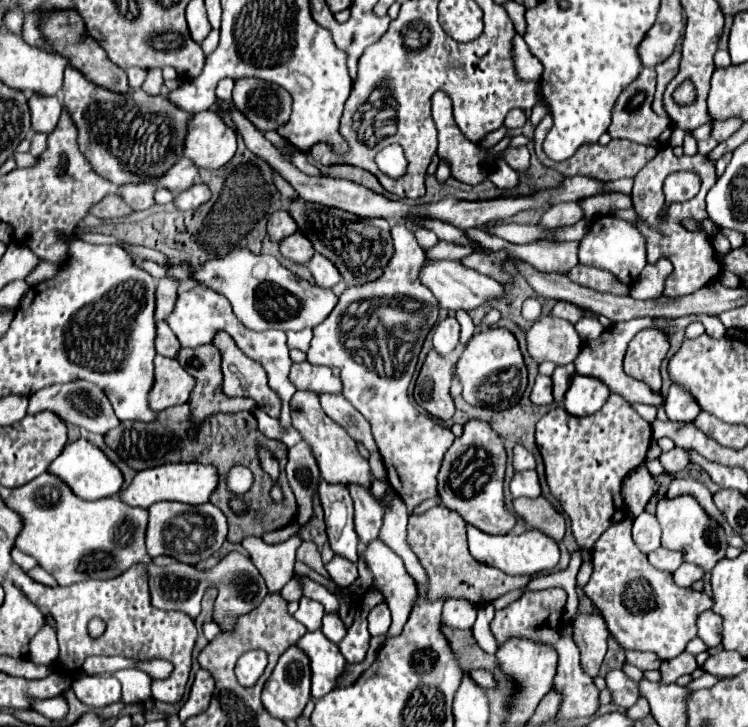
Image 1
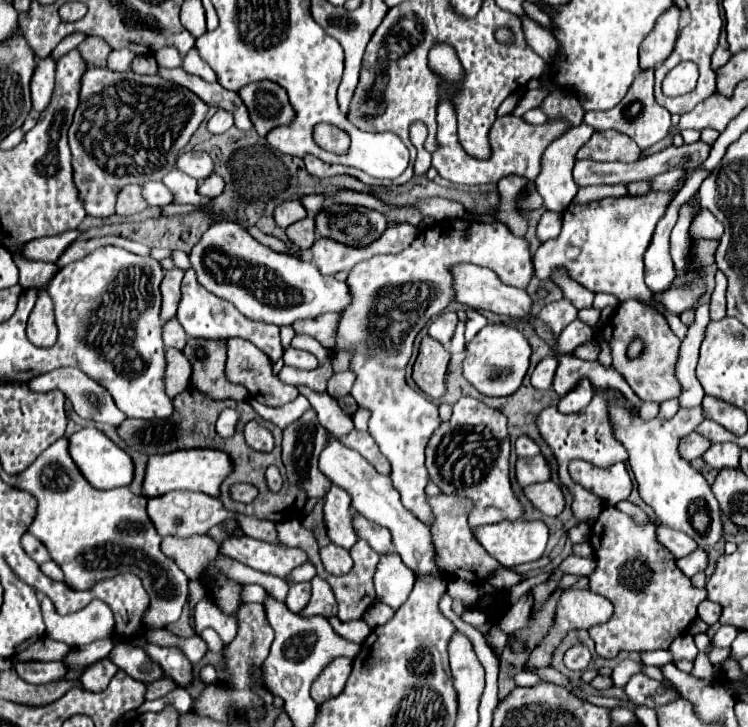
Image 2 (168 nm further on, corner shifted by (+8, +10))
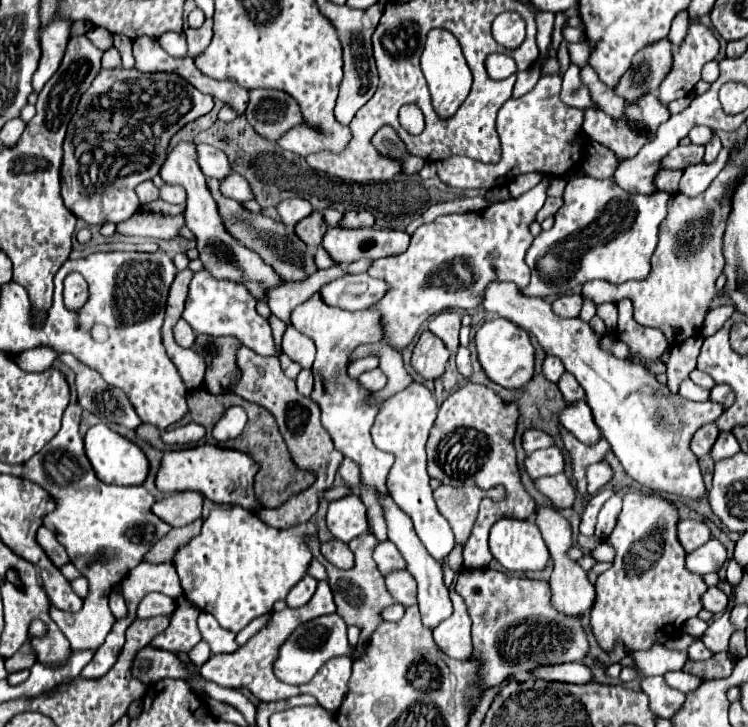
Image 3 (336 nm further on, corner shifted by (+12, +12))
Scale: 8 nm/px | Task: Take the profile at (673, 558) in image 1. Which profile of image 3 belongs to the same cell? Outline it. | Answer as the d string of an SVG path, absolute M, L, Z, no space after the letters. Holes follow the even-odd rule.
M680 520L678 538L686 552L694 552L712 538L712 532L704 520Z

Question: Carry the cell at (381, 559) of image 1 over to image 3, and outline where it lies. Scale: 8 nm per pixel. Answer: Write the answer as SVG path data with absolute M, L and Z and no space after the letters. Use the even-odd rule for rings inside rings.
M392 572L386 576L388 592L394 596L396 602L402 606L414 606L416 604L416 580L412 580L410 572Z

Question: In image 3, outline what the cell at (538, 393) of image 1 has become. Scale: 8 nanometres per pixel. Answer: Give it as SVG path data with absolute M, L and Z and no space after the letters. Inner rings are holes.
M546 356L544 366L542 366L542 372L544 372L544 376L546 376L548 380L558 382L560 376L564 374L564 364L562 364L556 356Z

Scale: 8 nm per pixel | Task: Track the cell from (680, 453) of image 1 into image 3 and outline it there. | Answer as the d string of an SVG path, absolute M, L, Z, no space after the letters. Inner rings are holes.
M706 424L706 426L702 426L702 428L694 434L694 440L692 440L690 448L692 448L692 452L700 458L700 456L704 456L704 454L708 454L708 452L712 450L712 444L716 442L716 438L718 438L718 428L716 428L716 424Z

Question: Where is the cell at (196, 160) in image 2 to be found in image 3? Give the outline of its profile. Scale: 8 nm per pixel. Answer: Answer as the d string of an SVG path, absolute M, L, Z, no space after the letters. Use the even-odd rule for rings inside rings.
M208 144L198 146L198 164L200 164L204 176L208 176L208 178L224 180L232 172L228 156L222 150L208 146Z

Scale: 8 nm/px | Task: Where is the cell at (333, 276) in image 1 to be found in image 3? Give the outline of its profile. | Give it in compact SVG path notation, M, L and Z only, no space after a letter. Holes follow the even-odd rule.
M328 228L322 246L326 252L346 268L350 262L360 258L384 258L398 256L408 250L410 236L400 230L374 230L374 228Z

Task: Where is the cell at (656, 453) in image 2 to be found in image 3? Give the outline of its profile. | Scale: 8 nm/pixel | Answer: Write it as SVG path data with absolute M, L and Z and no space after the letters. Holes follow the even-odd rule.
M512 282L488 284L482 306L536 336L546 354L560 356L564 368L574 374L584 388L586 402L592 408L598 428L602 428L602 436L608 440L614 456L620 460L628 476L650 490L676 492L690 500L698 500L706 494L698 458L690 450L690 440L698 428L716 422L722 416L724 406L710 400L692 402L680 394L670 394L648 368L630 360L618 360L610 352L602 350L602 334L594 332L588 322L578 316L556 316L550 302L544 298L522 296L518 286Z

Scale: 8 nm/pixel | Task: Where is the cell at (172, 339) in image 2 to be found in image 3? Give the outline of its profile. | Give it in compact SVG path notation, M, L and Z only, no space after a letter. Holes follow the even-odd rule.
M178 320L176 328L174 328L174 338L176 338L176 342L180 346L190 348L194 344L194 340L196 340L196 332L190 330L190 324L186 320Z

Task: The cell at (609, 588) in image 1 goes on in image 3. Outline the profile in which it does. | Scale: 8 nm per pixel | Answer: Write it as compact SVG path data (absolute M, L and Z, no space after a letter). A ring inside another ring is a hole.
M640 492L624 494L624 508L618 516L618 524L606 538L606 542L616 548L614 566L596 580L596 600L590 616L592 632L604 650L610 650L616 640L622 640L622 644L632 650L648 650L654 642L666 642L680 634L680 626L702 610L700 598L708 586L700 574L686 570L686 552L676 536L678 520L678 508L660 496L646 496Z

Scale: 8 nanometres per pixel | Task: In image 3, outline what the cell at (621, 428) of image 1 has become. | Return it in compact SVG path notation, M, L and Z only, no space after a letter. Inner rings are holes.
M560 428L562 432L562 440L564 440L564 448L570 452L572 456L572 466L574 466L574 480L576 486L582 494L586 494L586 468L594 462L604 460L606 452L610 450L610 444L600 438L600 442L596 446L586 446L580 440L576 440L566 428Z

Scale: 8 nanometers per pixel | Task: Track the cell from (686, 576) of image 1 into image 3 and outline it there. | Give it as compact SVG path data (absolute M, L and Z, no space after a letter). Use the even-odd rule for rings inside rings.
M712 538L710 542L706 542L704 546L696 548L692 554L686 556L686 568L696 574L708 574L718 572L726 560L726 546L720 540Z

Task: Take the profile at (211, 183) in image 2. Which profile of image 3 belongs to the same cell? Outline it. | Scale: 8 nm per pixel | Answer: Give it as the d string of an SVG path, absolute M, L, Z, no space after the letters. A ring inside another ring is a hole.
M232 172L228 178L222 180L222 192L238 202L246 202L246 200L254 200L254 192L252 186L248 184L248 180L244 176L240 176L238 172Z

